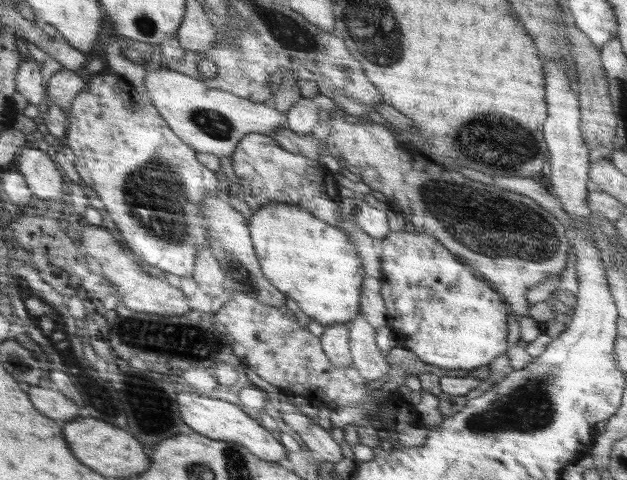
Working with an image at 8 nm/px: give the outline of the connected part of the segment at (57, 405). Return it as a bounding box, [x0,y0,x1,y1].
[27,387,79,421]

